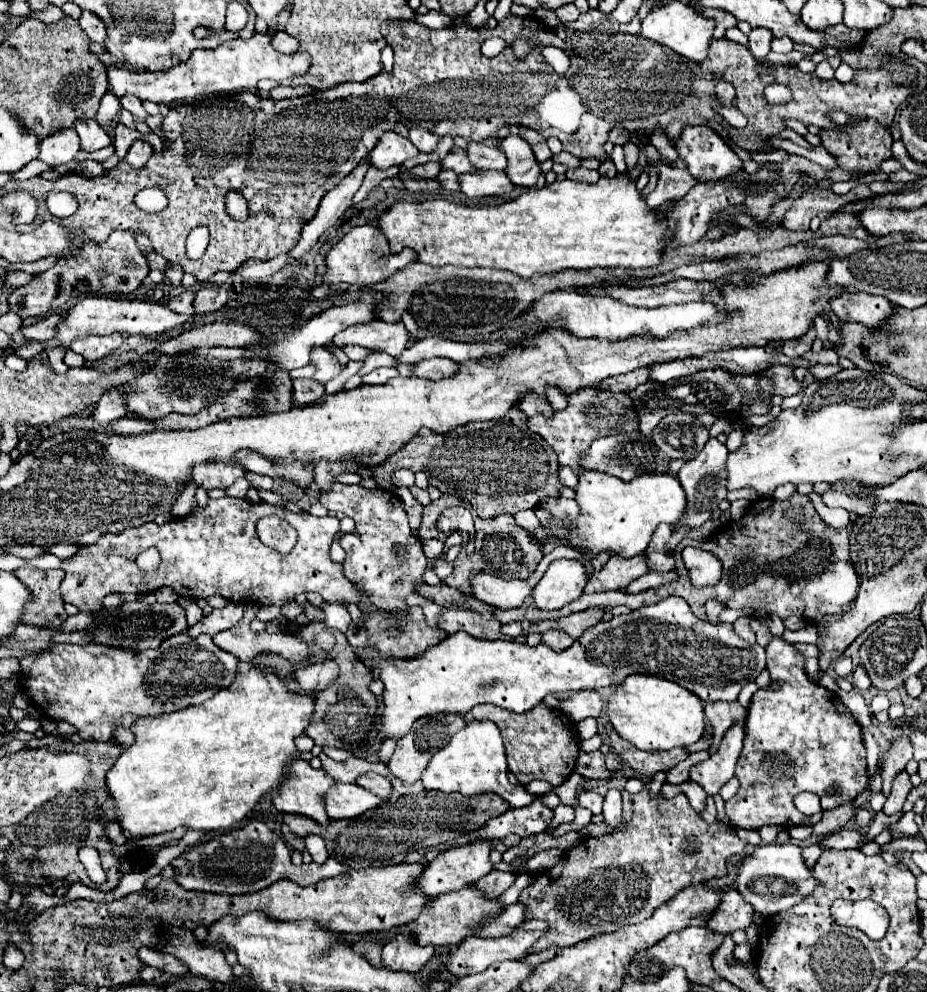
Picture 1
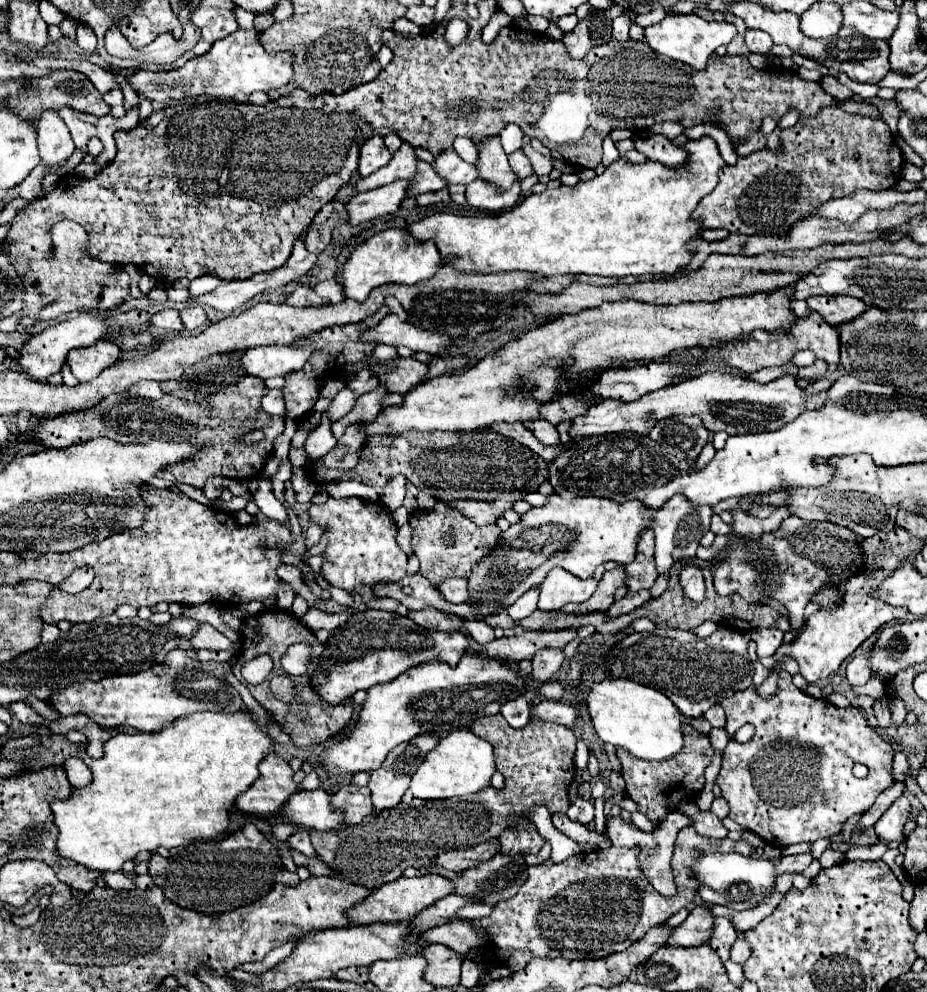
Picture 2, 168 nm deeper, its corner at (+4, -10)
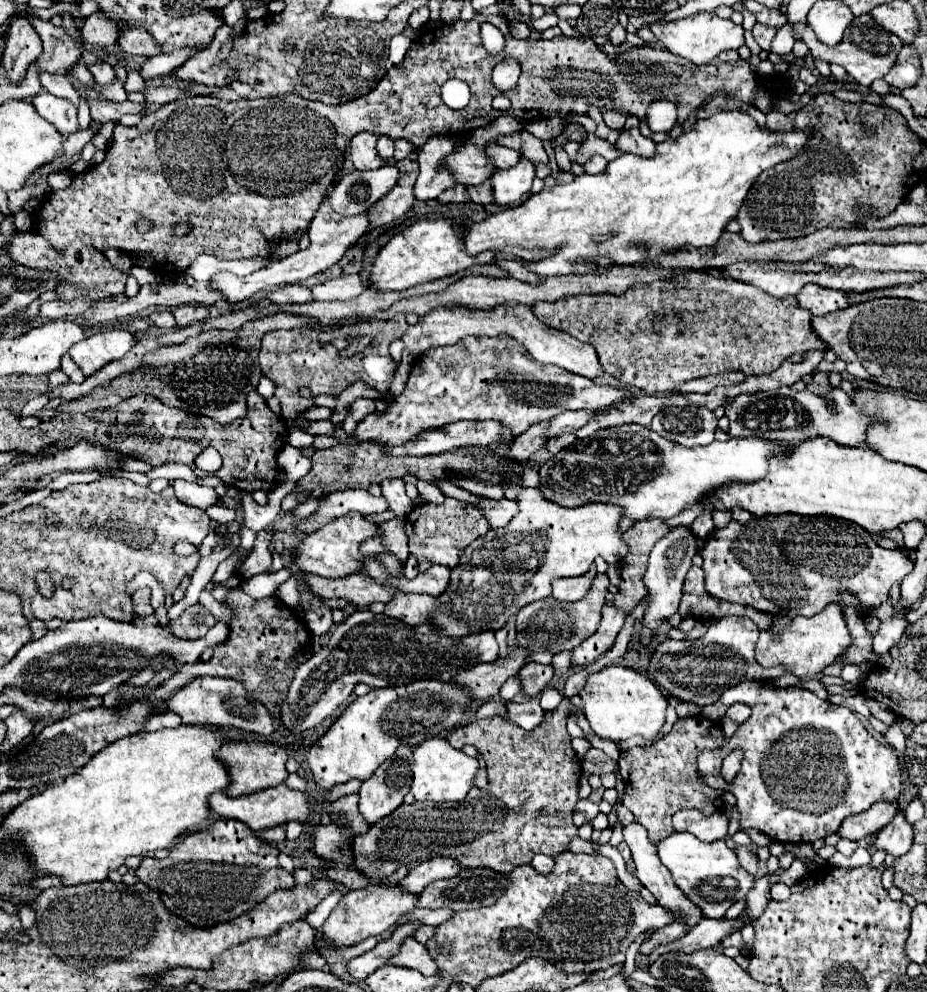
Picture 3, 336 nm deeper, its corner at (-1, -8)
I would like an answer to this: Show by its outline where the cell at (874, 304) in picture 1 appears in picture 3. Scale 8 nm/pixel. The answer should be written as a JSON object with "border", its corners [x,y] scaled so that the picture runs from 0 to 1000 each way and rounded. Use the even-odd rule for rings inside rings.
{"border":[[[869,286],[861,296],[859,296],[861,308],[874,313],[878,319],[889,319],[893,315],[902,315],[915,308],[913,296],[906,292],[895,292],[887,290],[882,286]]]}

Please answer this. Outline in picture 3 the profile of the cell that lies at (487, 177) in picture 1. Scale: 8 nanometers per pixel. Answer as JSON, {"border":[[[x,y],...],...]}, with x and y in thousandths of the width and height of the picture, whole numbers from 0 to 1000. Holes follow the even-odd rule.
{"border":[[[561,159],[561,163],[548,171],[535,171],[531,177],[535,206],[559,206],[565,198],[570,198],[576,177],[576,165],[570,159]]]}

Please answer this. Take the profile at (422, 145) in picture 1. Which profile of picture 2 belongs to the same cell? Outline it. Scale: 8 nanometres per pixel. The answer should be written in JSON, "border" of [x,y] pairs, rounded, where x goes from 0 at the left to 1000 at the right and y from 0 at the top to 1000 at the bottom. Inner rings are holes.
{"border":[[[435,145],[430,149],[430,153],[424,155],[424,161],[415,169],[402,173],[402,177],[389,179],[385,183],[385,192],[396,194],[396,192],[402,192],[402,190],[422,185],[424,181],[430,181],[430,179],[446,179],[448,175],[450,175],[448,151],[446,151],[443,145]]]}

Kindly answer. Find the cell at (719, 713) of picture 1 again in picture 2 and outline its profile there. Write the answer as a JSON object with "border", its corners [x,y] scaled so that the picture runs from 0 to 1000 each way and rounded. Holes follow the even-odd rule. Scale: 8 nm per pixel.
{"border":[[[773,710],[769,714],[765,714],[758,724],[769,732],[769,734],[782,734],[782,716]]]}

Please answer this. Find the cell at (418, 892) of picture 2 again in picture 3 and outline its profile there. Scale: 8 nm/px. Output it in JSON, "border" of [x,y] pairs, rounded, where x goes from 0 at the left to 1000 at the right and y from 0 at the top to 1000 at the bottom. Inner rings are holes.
{"border":[[[395,893],[388,897],[375,897],[358,921],[347,933],[352,950],[360,950],[362,956],[373,956],[391,950],[397,944],[412,942],[416,935],[425,933],[434,923],[438,923],[449,913],[449,903],[434,899],[429,893]]]}

